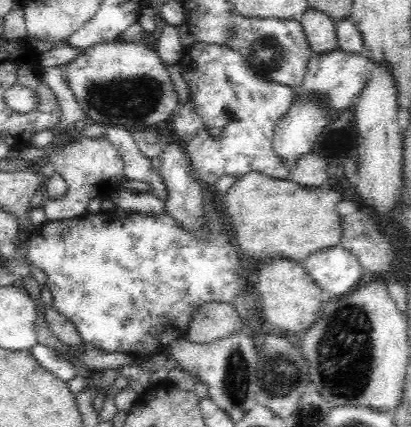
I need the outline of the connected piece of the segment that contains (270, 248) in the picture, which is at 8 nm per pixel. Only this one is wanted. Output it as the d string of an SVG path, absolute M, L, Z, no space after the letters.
M245 174L225 196L225 216L229 216L241 254L247 252L261 262L275 258L301 262L315 252L341 246L343 216L337 212L341 202L339 188L331 188L329 184L307 188L291 180L269 178L267 174Z

